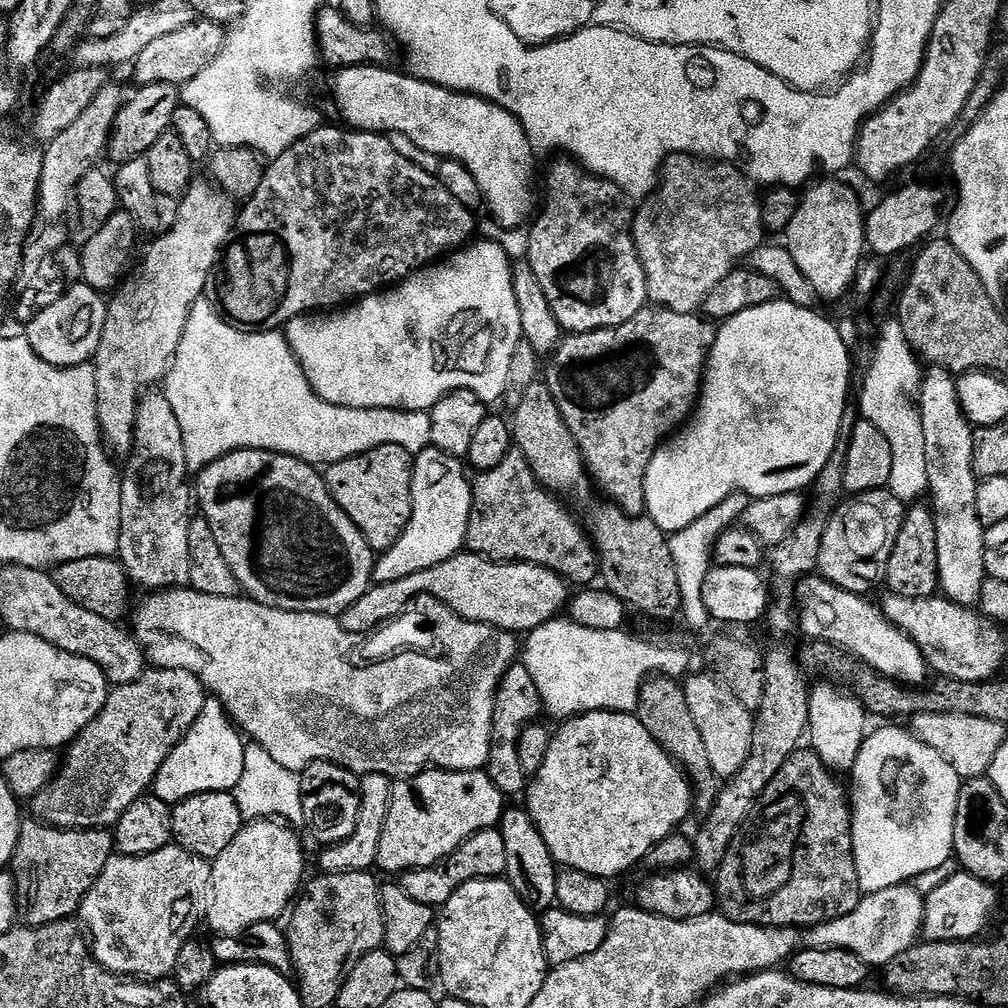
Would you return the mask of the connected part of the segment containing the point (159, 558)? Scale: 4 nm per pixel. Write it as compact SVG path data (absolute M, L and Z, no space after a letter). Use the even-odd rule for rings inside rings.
M156 390L149 391L141 399L136 417L134 418L134 442L132 443L132 454L127 461L128 465L123 465L122 479L120 482L120 493L122 494L122 526L120 527L120 551L118 559L128 573L128 579L133 585L144 590L163 590L165 588L183 588L190 585L190 532L188 528L194 519L194 492L190 487L190 473L186 464L186 451L183 450L182 429L178 424L178 419L174 415L174 410L164 394Z

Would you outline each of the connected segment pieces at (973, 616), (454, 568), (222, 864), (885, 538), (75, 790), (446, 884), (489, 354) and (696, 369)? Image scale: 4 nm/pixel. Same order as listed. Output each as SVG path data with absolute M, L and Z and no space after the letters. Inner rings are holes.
M885 591L883 595L884 597L878 600L878 607L884 611L884 617L896 628L902 629L918 646L918 650L922 650L924 660L937 677L979 684L981 680L993 679L999 673L996 671L1004 664L1004 636L987 616L939 595L928 598L902 598L902 594L889 591Z
M465 550L430 570L410 574L410 578L398 578L398 582L385 584L373 583L366 594L354 602L354 606L340 613L340 625L358 638L367 637L401 615L413 603L411 600L415 596L433 596L433 601L454 610L463 620L493 624L495 628L513 634L527 634L557 619L565 611L570 588L558 574L537 564L497 562L484 556L473 556Z
M276 820L245 823L238 838L234 838L234 842L230 842L230 846L226 846L226 850L211 861L212 882L210 903L206 908L206 928L208 924L212 934L237 936L251 924L275 921L280 918L276 916L289 911L294 897L302 888L300 879L304 876L304 848L288 828L291 827L287 823Z
M887 488L849 495L832 513L826 534L822 534L816 562L819 575L834 586L851 592L861 591L860 580L864 584L879 585L890 562L890 550L894 550L905 511L906 505L894 498Z
M153 667L134 682L115 685L103 710L67 745L68 757L63 757L56 776L31 801L30 808L36 811L33 813L56 828L111 829L153 787L159 768L194 726L205 699L202 682L190 670Z
M499 827L487 828L462 842L454 854L444 860L439 860L434 866L415 868L409 872L399 873L398 883L406 895L430 906L434 910L443 908L446 902L466 882L471 880L494 880L504 876L506 870L506 846L502 843Z
M484 240L481 244L477 242L469 243L467 246L451 253L447 258L441 259L439 262L429 264L427 268L419 268L417 272L413 272L411 276L407 276L405 280L401 280L398 284L393 284L381 291L373 292L370 296L365 296L359 302L353 303L351 306L345 307L343 310L333 311L331 314L305 314L296 316L290 323L286 325L286 335L288 344L292 347L292 353L296 355L296 360L300 364L300 369L306 374L306 378L310 382L312 389L331 404L337 404L340 408L398 408L405 412L428 412L432 407L439 402L444 396L448 396L452 392L472 392L486 406L492 406L495 400L498 402L504 400L504 391L508 388L508 375L510 374L510 362L516 353L516 347L521 344L523 337L522 314L519 313L518 298L515 297L515 286L513 284L512 270L514 267L513 261L510 259L507 252L504 250L503 243L496 242L491 244L490 241Z
M645 306L622 326L565 335L547 361L548 373L543 373L543 383L554 394L554 402L580 448L588 475L627 516L645 515L644 483L650 458L691 417L700 398L700 385L704 383L704 370L717 331L717 325L703 315Z

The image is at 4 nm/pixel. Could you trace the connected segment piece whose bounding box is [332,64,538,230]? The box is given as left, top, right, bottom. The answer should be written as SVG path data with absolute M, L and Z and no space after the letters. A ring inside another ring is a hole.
M367 64L358 68L341 68L335 73L332 96L336 99L336 108L340 111L341 118L345 120L343 123L352 130L391 134L393 137L409 140L430 156L464 164L480 189L486 208L488 204L489 214L504 230L523 229L534 216L532 171L536 168L538 156L518 118L514 118L514 114L510 114L502 106L483 100L480 96L452 92L449 88L432 84L428 80L419 80L417 76L405 74L403 71L391 72L392 70L388 66L374 68Z

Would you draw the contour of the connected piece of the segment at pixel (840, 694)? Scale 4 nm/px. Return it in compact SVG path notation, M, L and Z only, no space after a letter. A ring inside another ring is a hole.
M832 682L811 685L808 693L808 732L812 736L811 751L820 755L827 768L837 774L851 773L854 762L858 758L858 750L862 750L864 738L870 731L869 713L851 691Z

